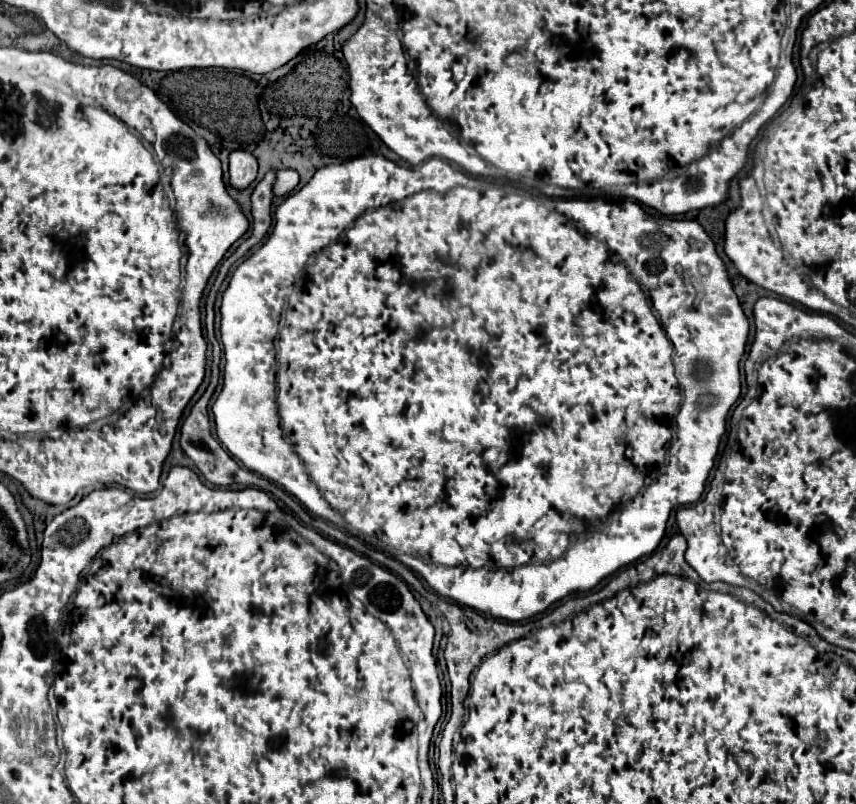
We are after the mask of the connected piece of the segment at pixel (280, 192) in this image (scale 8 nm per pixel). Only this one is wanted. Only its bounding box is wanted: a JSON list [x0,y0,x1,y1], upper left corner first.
[273,170,299,196]

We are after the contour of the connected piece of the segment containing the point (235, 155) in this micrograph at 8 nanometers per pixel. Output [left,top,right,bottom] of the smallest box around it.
[229,150,257,190]

